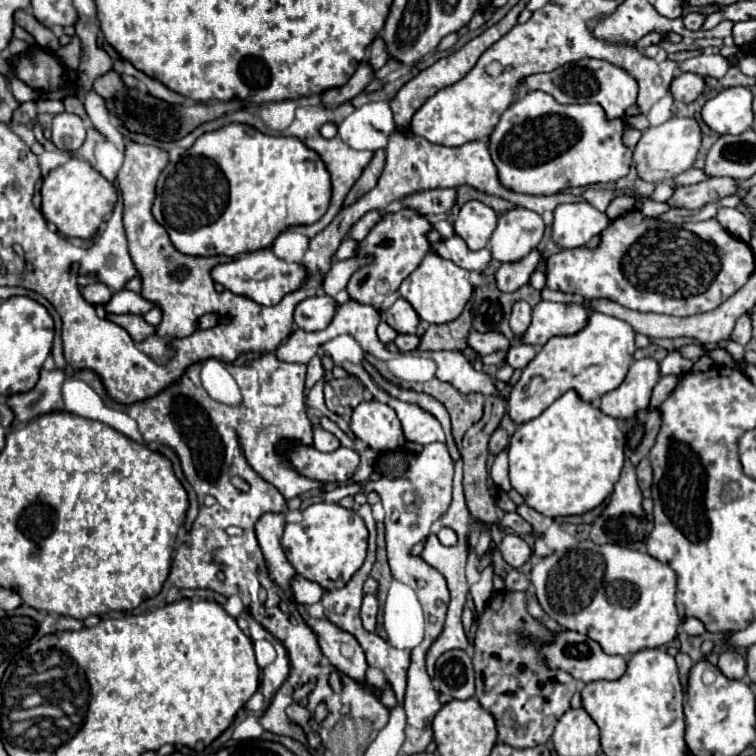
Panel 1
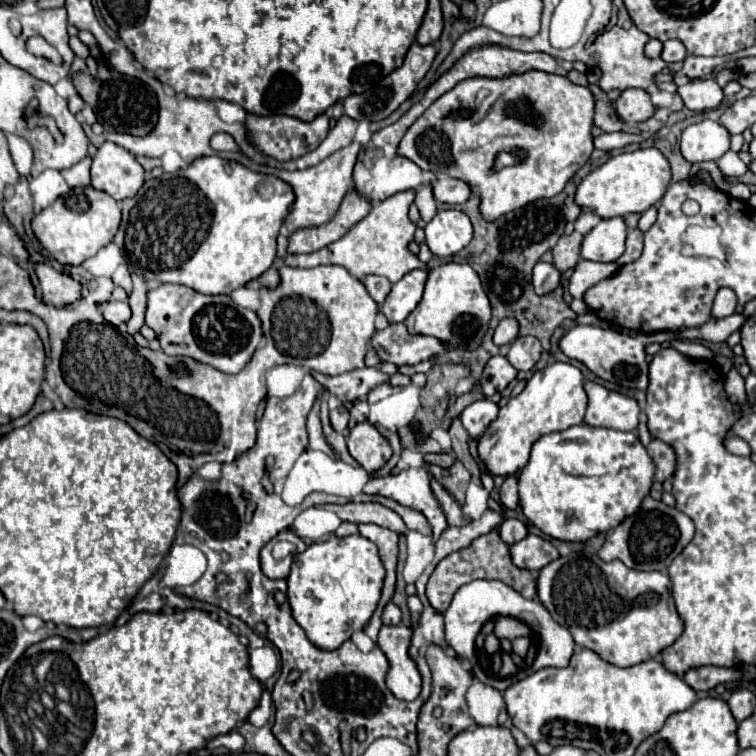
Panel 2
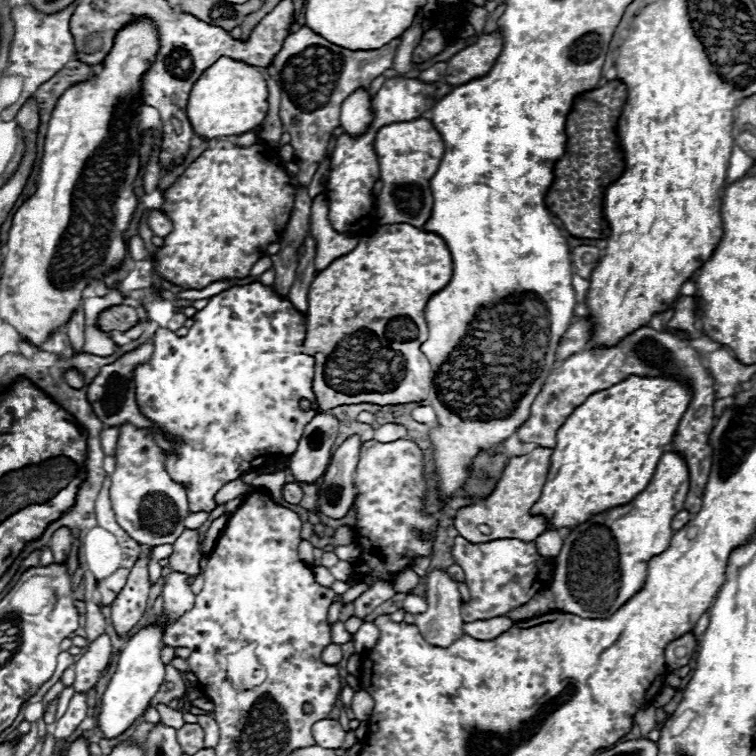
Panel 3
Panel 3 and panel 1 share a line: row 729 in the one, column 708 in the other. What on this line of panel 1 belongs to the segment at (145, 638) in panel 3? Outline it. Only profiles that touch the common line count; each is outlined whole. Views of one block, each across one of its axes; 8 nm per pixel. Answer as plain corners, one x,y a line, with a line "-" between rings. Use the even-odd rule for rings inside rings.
744,86
718,92
702,106
702,120
716,134
742,134
752,124
752,94

